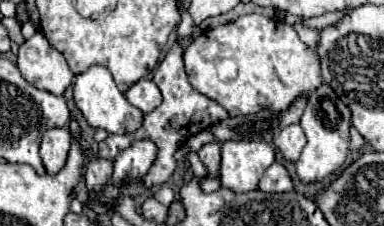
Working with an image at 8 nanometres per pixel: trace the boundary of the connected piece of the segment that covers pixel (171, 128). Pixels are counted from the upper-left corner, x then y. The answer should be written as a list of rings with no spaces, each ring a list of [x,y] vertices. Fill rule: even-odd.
[[[177,41],[167,51],[165,59],[157,65],[153,83],[159,87],[163,101],[155,111],[143,115],[141,127],[133,133],[125,133],[125,135],[109,135],[105,141],[99,143],[99,153],[103,153],[103,157],[113,161],[115,153],[121,153],[127,145],[131,145],[131,141],[135,141],[135,137],[151,137],[151,141],[155,141],[155,145],[159,145],[159,157],[157,157],[155,165],[151,167],[151,173],[147,173],[147,177],[143,177],[143,183],[147,187],[159,187],[173,175],[173,171],[177,169],[177,161],[173,155],[191,135],[197,135],[199,131],[205,131],[211,125],[217,125],[225,119],[229,119],[229,113],[217,101],[211,101],[209,97],[203,97],[201,93],[197,93],[193,89],[193,85],[189,83],[187,73],[183,69],[183,53],[185,53],[185,47]]]

